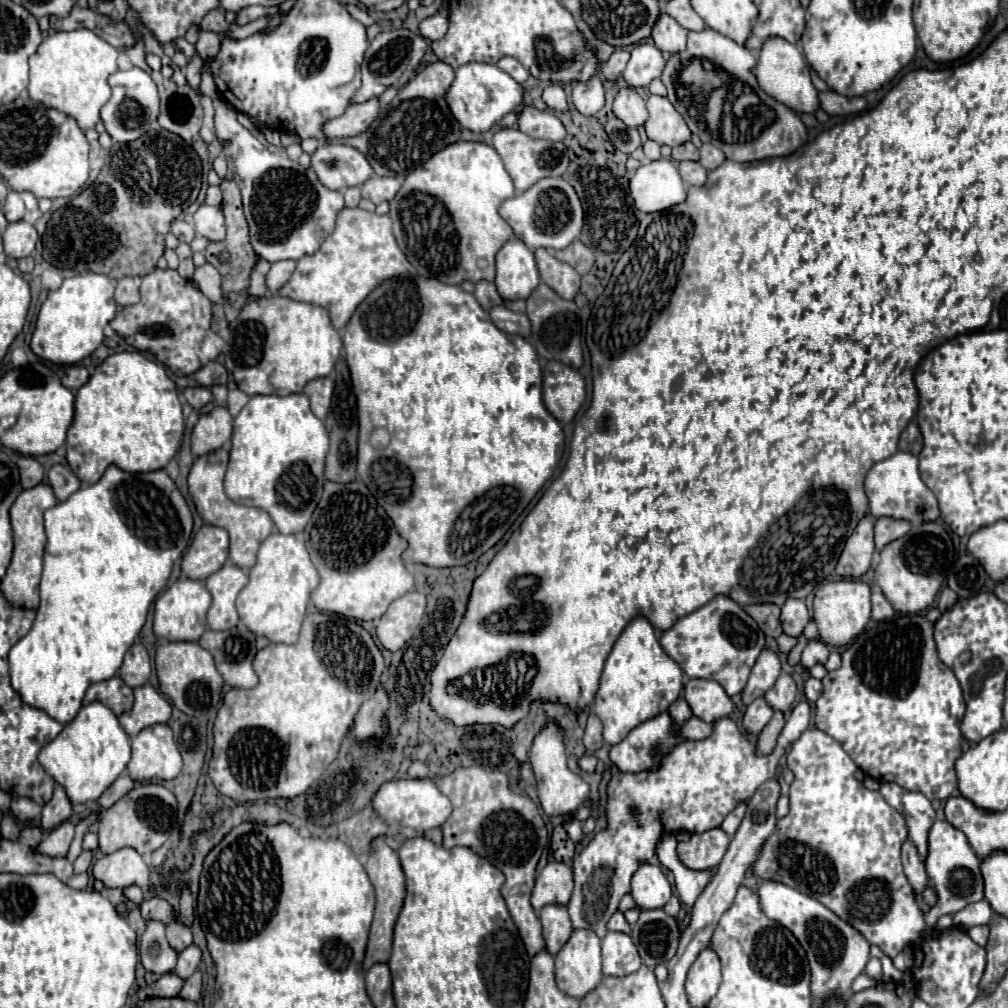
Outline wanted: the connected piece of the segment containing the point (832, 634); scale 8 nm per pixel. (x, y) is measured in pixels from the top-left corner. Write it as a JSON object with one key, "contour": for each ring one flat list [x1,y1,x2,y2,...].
{"contour":[[861,580,827,582,815,592,813,620,819,628,819,638,831,646,849,644,857,634,863,632,869,618,871,618,871,588]]}

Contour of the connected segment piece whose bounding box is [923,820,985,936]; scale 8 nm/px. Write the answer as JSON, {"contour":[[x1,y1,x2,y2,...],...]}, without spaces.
{"contour":[[937,820,931,826,929,832,929,854,925,860,925,868,927,868,927,876,933,884,933,888,939,894,939,902,935,908,931,908,925,916,925,924,927,928,923,930,923,936,929,936,929,928,935,926,935,922,939,920,939,916,943,914,955,914,961,908,965,908,967,904,979,902,983,900,983,878,981,878,981,870,979,870,979,858,973,852,973,848,969,846,967,836,957,830,955,826,951,826,945,820]]}

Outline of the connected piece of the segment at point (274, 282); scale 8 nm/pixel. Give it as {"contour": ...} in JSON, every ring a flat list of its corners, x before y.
{"contour":[[281,260,281,262,275,262,267,274,267,288,277,294,277,290,291,278,295,270,295,262,293,260]]}

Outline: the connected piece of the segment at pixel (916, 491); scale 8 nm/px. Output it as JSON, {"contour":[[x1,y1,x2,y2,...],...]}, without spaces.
{"contour":[[897,452,881,462,875,462,865,478,865,492,869,498,869,512,875,518,891,516,891,518,903,518,913,524,933,522,939,518,937,498,935,494,923,484,919,476,919,460,917,456,909,452]]}

